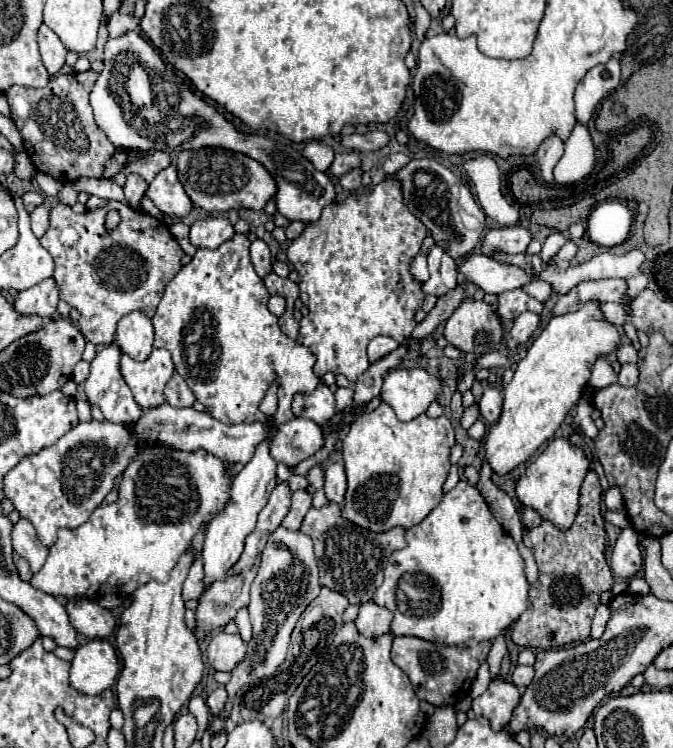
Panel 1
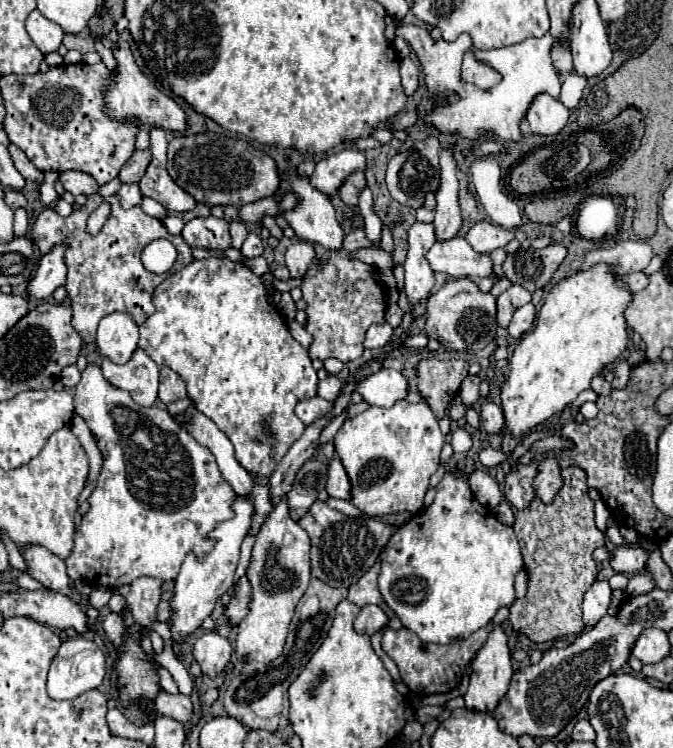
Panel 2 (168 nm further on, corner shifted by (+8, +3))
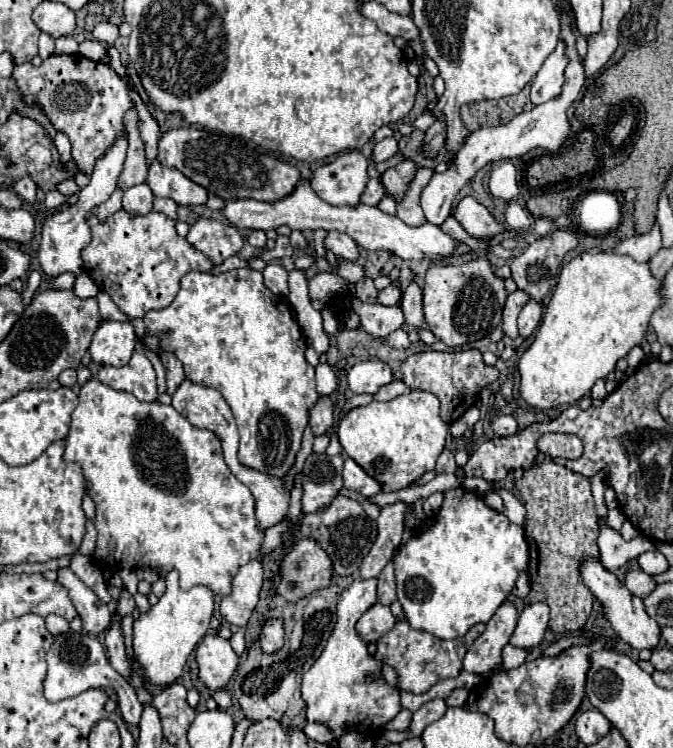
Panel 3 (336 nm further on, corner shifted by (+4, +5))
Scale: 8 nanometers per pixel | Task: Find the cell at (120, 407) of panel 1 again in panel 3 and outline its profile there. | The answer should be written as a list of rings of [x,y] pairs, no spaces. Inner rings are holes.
[[[97,377],[89,379],[81,391],[79,391],[79,405],[75,407],[73,415],[71,415],[71,429],[67,433],[67,447],[65,447],[65,461],[79,461],[83,465],[83,473],[85,473],[85,481],[87,481],[87,493],[89,497],[95,501],[95,529],[97,529],[97,543],[95,543],[95,551],[93,551],[93,559],[99,567],[103,569],[155,569],[159,571],[159,575],[167,575],[169,571],[177,569],[181,575],[181,587],[183,589],[191,589],[195,585],[205,585],[209,587],[215,595],[229,595],[231,593],[231,579],[235,577],[235,573],[239,571],[241,565],[245,565],[247,561],[259,557],[259,547],[263,541],[263,531],[257,529],[257,521],[255,521],[255,501],[251,491],[239,483],[235,479],[235,475],[229,471],[229,467],[223,461],[223,451],[221,451],[221,443],[215,437],[215,433],[207,431],[207,429],[195,429],[191,427],[191,423],[181,417],[181,413],[177,413],[171,405],[163,405],[159,401],[153,403],[143,403],[139,401],[135,395],[125,393],[125,391],[115,391],[109,385],[101,383]]]

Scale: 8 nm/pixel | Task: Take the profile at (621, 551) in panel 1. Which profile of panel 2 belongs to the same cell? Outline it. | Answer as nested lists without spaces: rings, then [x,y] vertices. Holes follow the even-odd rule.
[[[617,547],[611,555],[611,567],[617,573],[627,573],[633,575],[641,571],[647,565],[649,551],[647,549],[627,549],[627,547]]]

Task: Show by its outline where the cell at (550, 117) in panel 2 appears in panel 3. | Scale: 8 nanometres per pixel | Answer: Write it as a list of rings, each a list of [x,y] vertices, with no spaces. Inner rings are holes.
[[[559,41],[555,53],[547,57],[547,61],[543,63],[543,67],[539,69],[539,73],[535,75],[531,83],[531,103],[533,105],[541,105],[561,95],[565,65],[567,65],[567,57],[565,57],[563,43]]]

